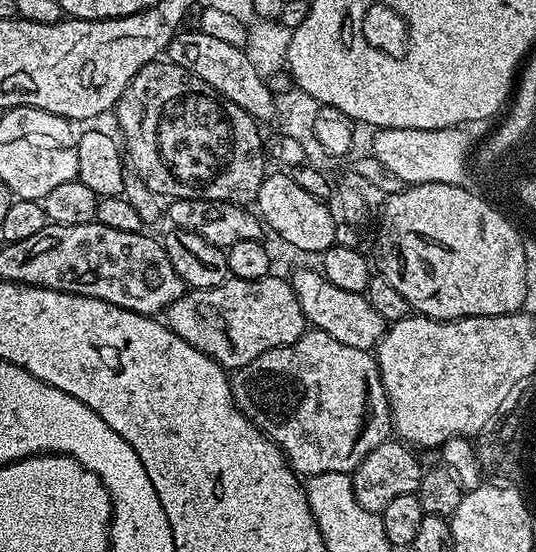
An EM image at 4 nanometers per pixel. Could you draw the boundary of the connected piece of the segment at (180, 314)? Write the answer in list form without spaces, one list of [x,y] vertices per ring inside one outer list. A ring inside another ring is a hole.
[[[269,274],[257,280],[229,278],[223,284],[213,288],[185,291],[184,296],[167,308],[168,328],[186,342],[190,342],[190,346],[202,350],[202,354],[211,356],[225,370],[235,370],[246,366],[246,362],[254,362],[258,354],[266,354],[266,350],[292,344],[306,331],[304,311],[294,294],[291,283],[287,279],[279,280],[279,278],[284,279],[276,274]]]

